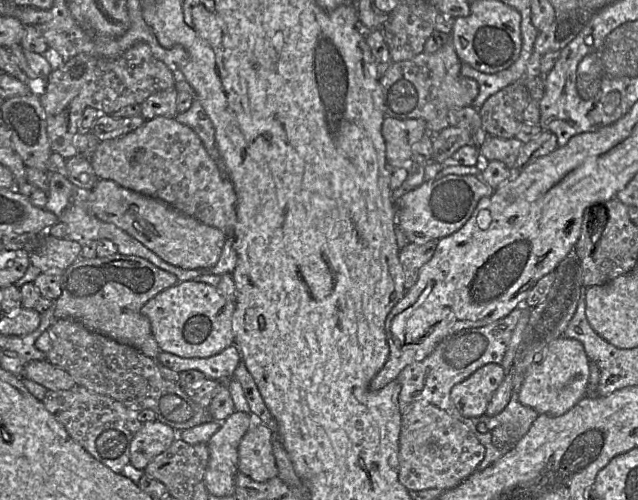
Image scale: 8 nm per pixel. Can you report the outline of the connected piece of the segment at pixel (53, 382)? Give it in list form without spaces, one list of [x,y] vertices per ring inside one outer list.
[[[48,360],[29,361],[24,368],[24,377],[53,391],[69,390],[77,385],[68,372]]]

